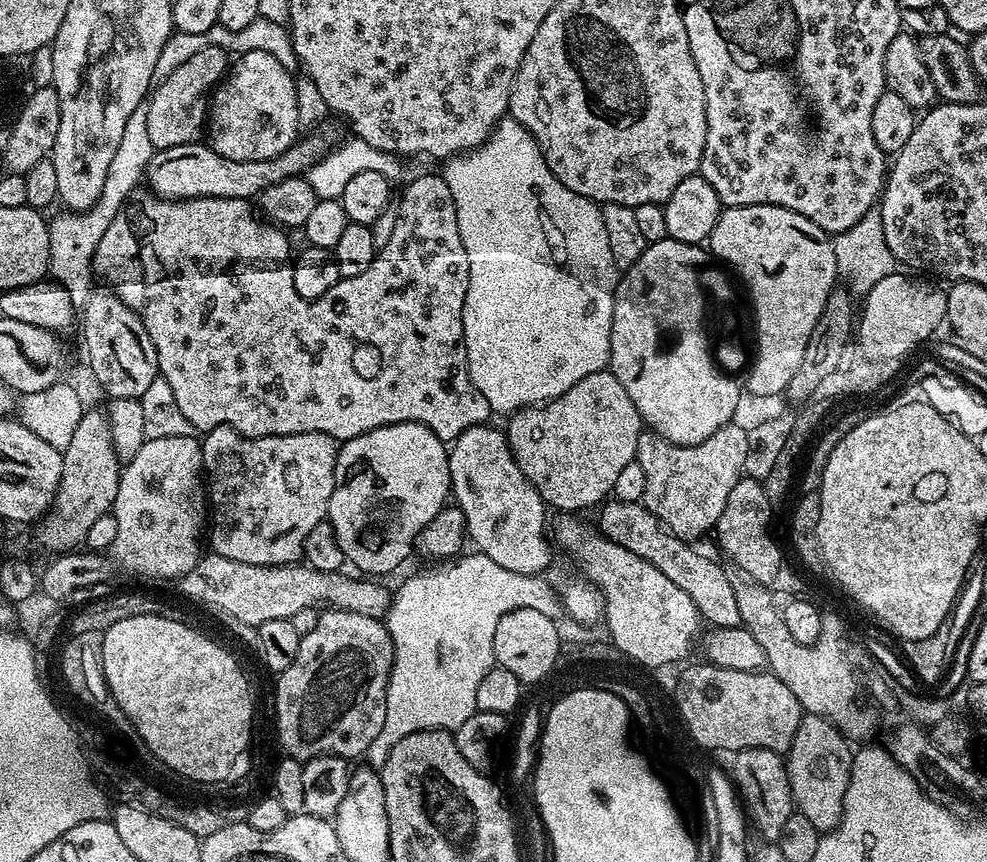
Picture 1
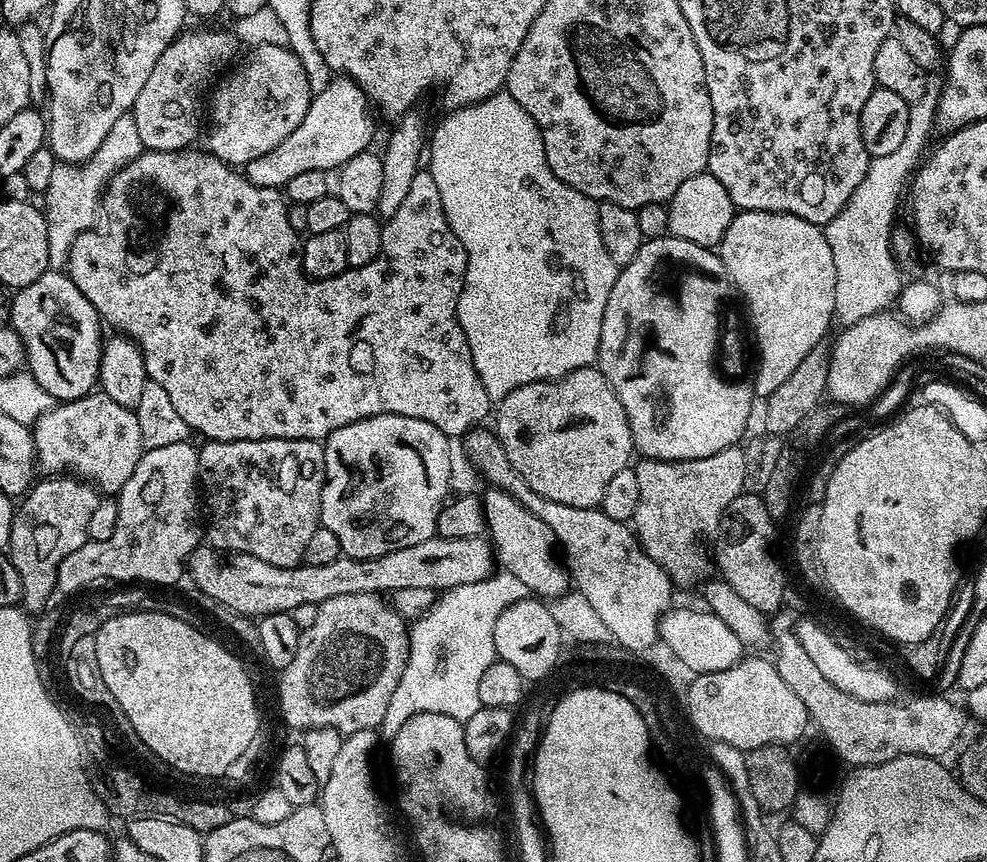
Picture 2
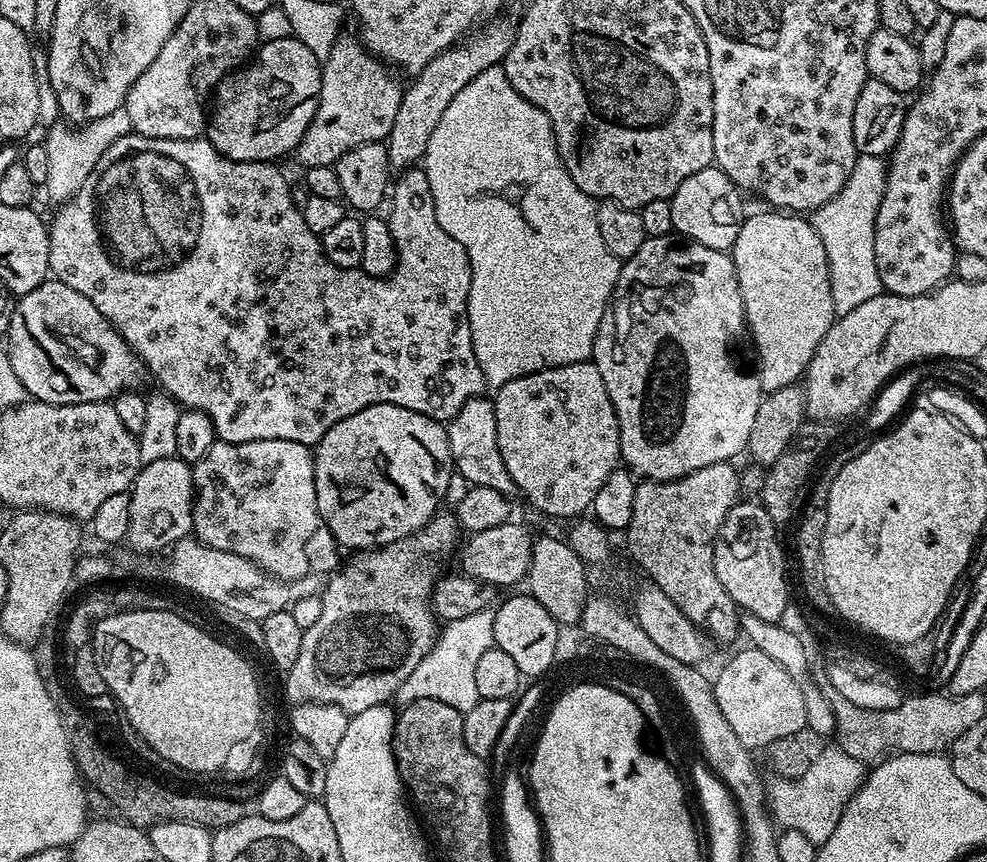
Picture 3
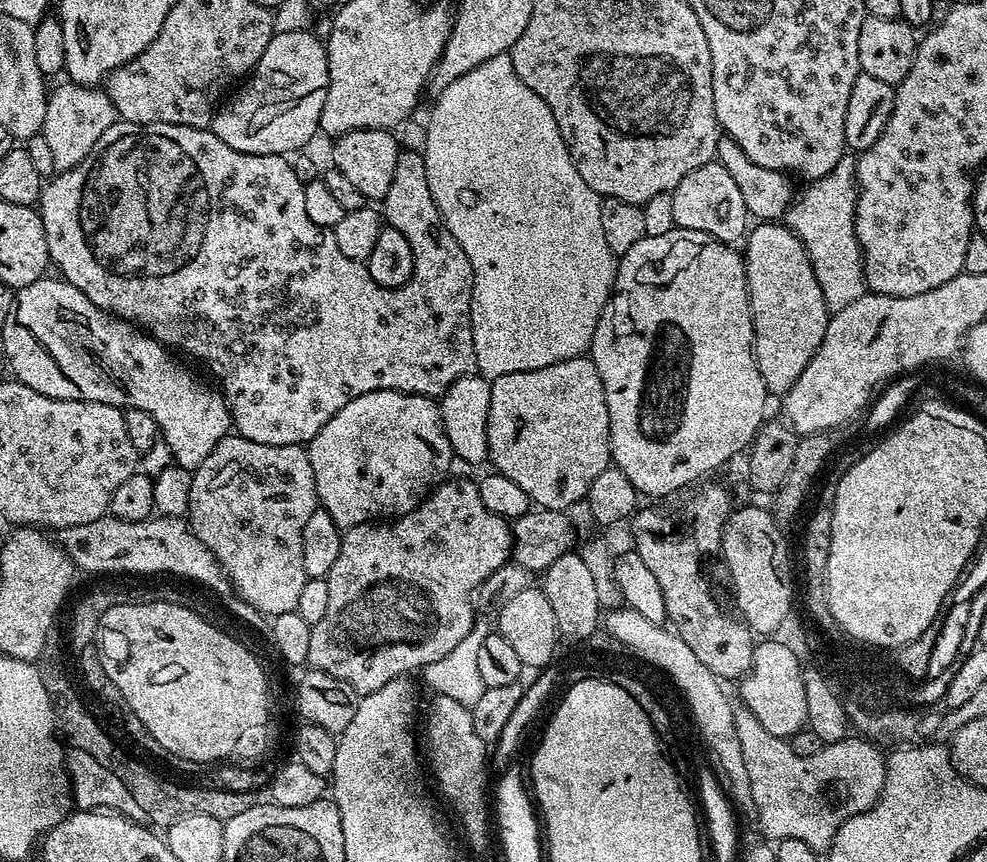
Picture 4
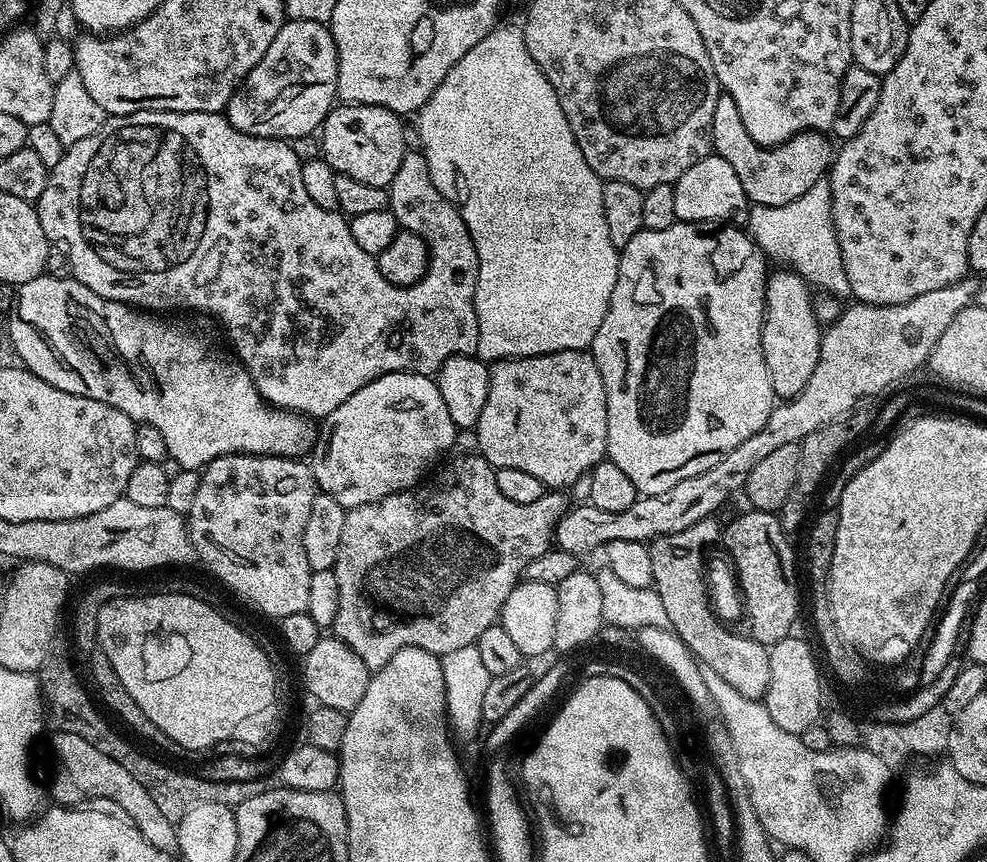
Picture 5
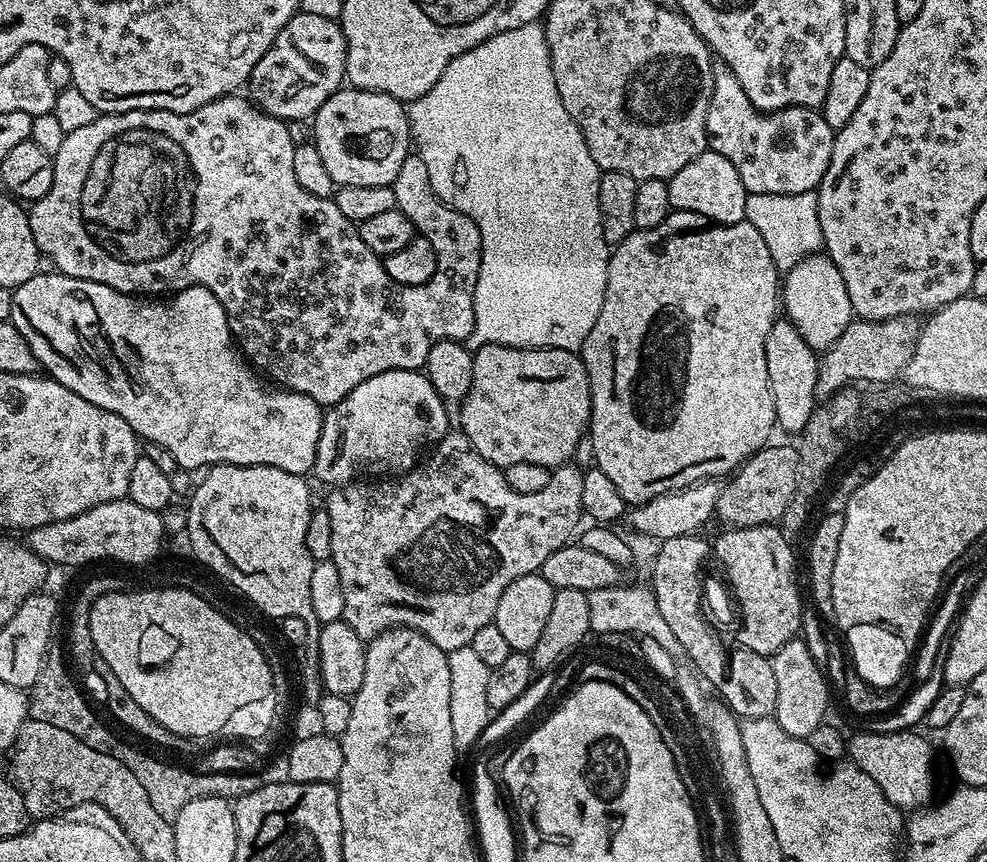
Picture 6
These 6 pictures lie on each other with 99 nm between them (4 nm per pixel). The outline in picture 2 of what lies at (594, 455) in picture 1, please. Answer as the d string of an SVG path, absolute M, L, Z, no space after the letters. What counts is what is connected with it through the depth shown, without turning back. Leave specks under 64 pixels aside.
M599 367L579 368L570 374L561 376L559 380L539 380L538 382L530 382L526 386L518 386L518 390L510 390L510 394L506 394L498 401L497 408L500 409L497 412L495 409L494 412L494 420L496 416L494 431L497 438L500 439L500 445L504 448L510 466L515 470L517 476L526 481L530 490L542 494L542 498L546 498L550 502L558 502L566 506L578 506L579 508L599 508L602 502L602 494L606 494L606 486L614 479L614 474L618 474L618 470L629 467L631 460L628 459L634 456L630 424L626 418L626 412L622 410L622 404L618 402L610 382L600 373Z

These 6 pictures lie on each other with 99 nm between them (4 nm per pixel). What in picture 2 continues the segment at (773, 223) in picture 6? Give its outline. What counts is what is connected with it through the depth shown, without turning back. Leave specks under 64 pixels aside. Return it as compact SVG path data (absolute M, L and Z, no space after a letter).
M929 90L922 98L918 98L918 102L910 105L906 138L902 138L902 146L898 146L894 154L871 157L862 182L858 182L858 190L850 194L846 206L842 206L839 214L829 224L823 225L822 231L830 246L830 254L834 254L835 319L839 323L841 320L841 325L857 324L862 322L862 318L870 318L885 311L889 307L888 303L891 300L893 303L901 291L902 281L892 259L890 220L904 178L908 171L910 174L921 163L924 139L934 130L939 97L939 91Z

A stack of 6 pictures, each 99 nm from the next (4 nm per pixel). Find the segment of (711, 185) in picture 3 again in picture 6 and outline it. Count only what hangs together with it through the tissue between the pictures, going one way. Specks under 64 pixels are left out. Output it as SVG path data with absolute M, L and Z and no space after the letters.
M705 150L694 158L694 162L689 162L687 166L682 166L678 174L674 174L668 182L670 190L670 206L677 213L693 212L696 216L701 216L701 221L718 224L737 224L739 220L744 219L746 214L746 198L749 192L742 186L742 178L738 178L738 170L734 170L734 162L730 158L722 158L722 154L711 150Z

